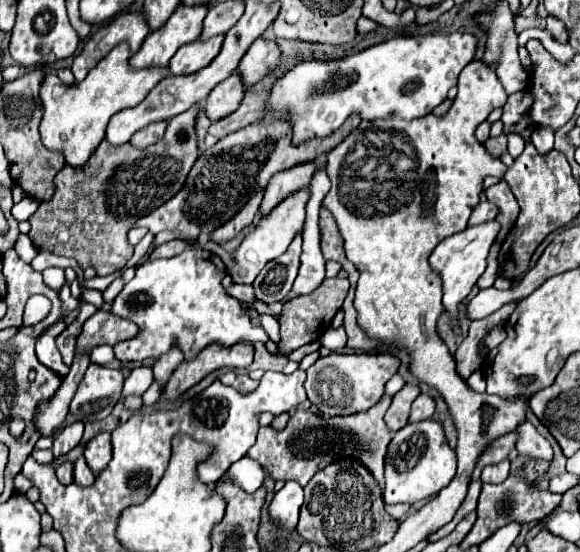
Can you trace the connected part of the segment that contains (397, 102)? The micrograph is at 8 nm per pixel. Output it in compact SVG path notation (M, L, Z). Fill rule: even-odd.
M454 32L450 36L428 34L428 36L398 36L386 42L368 46L356 54L350 54L340 60L306 60L292 70L288 70L282 78L278 78L266 100L266 116L264 122L274 122L286 116L292 124L292 144L298 146L310 138L324 138L334 134L348 116L358 114L362 120L378 120L398 116L402 120L414 120L430 114L438 104L446 100L446 94L458 82L458 74L462 68L472 62L476 50L476 38L466 32Z

